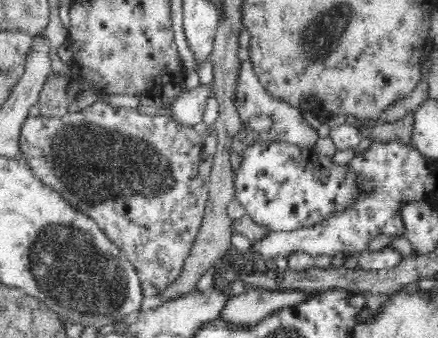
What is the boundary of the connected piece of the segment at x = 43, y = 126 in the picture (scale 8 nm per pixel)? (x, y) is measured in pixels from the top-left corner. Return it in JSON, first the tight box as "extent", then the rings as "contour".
{"extent":[20,101,209,291],"contour":[[[99,101],[91,104],[84,111],[73,112],[71,115],[65,114],[63,117],[33,117],[30,115],[21,128],[20,137],[23,156],[34,175],[45,186],[58,192],[77,211],[90,216],[98,224],[98,227],[109,235],[109,240],[118,246],[124,256],[130,258],[140,282],[148,282],[161,291],[179,276],[197,234],[200,233],[201,225],[203,225],[207,196],[209,196],[207,183],[198,178],[204,138],[191,125],[180,123],[173,116],[139,114],[136,109],[119,108],[119,106],[111,106],[111,104]]]}

